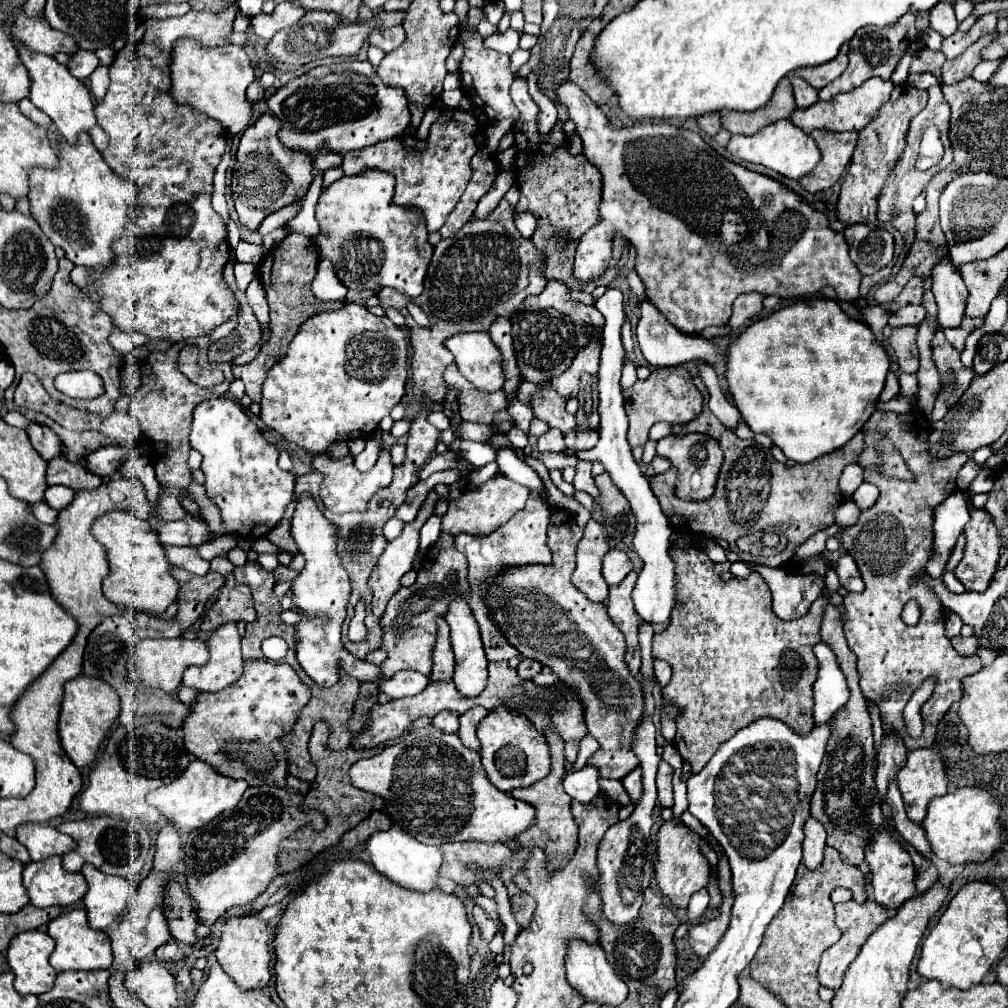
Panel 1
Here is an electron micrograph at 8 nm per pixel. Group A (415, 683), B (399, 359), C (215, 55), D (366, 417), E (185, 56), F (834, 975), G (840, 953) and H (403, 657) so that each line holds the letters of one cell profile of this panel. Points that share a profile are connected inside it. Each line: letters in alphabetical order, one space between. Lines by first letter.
A
B D
C E
F G
H

